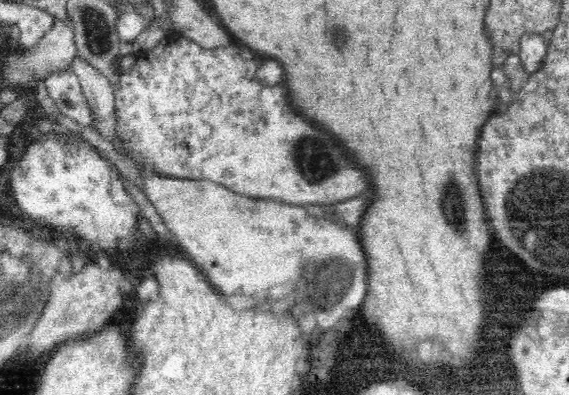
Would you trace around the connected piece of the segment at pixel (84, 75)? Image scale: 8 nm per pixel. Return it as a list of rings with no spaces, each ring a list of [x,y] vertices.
[[[78,55],[71,59],[68,69],[77,76],[81,89],[91,104],[92,112],[98,119],[98,131],[107,139],[112,140],[117,148],[123,150],[120,139],[113,128],[115,116],[113,116],[112,83],[88,61]]]

